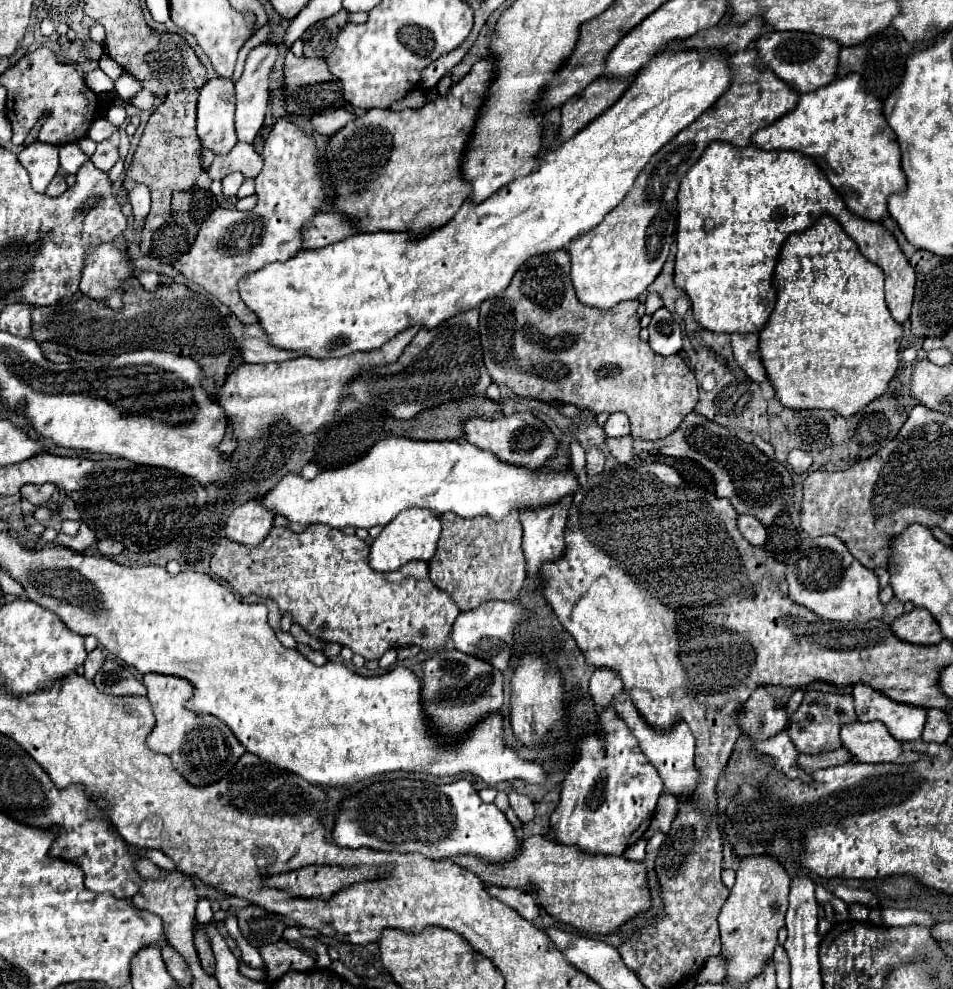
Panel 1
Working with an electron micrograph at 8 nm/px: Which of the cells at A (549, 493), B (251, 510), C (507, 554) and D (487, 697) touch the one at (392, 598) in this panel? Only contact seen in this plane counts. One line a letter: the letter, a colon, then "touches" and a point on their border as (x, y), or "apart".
A: touches (325, 524)
B: touches (247, 544)
C: touches (441, 588)
D: touches (436, 651)

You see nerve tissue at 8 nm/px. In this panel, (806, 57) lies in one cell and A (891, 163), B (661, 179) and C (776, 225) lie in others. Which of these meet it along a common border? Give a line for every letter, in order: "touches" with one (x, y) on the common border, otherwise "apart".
A: touches (819, 88)
B: touches (774, 73)
C: apart

